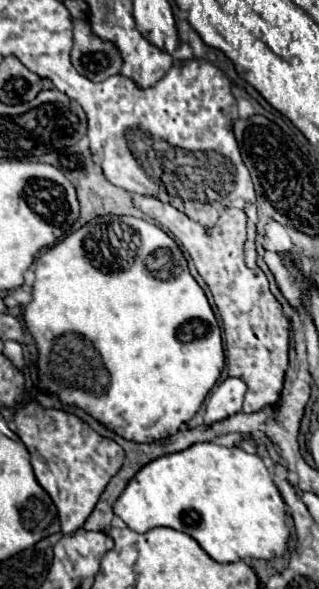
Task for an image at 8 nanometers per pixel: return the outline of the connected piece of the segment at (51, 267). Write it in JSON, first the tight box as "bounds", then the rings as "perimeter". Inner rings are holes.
{"bounds":[23,215,225,443],"perimeter":[[[101,215],[85,223],[81,229],[75,233],[63,237],[57,241],[53,247],[45,249],[41,253],[37,265],[35,265],[35,283],[33,283],[33,299],[23,311],[23,321],[27,331],[31,333],[37,349],[37,389],[47,391],[55,395],[63,405],[73,405],[89,413],[93,419],[97,419],[103,427],[113,431],[115,435],[135,441],[135,443],[155,443],[161,441],[173,433],[177,433],[179,425],[189,421],[201,407],[205,395],[211,391],[211,387],[217,383],[221,369],[225,365],[225,355],[223,355],[223,343],[221,343],[221,331],[219,323],[215,319],[215,313],[211,311],[211,305],[203,293],[203,289],[197,285],[197,281],[191,277],[187,269],[187,261],[177,247],[177,243],[157,225],[137,219],[137,217],[117,217],[117,215]],[[97,353],[101,355],[103,365],[97,365]],[[109,373],[109,385],[101,393],[87,393],[81,391],[81,381],[93,381]]]}

